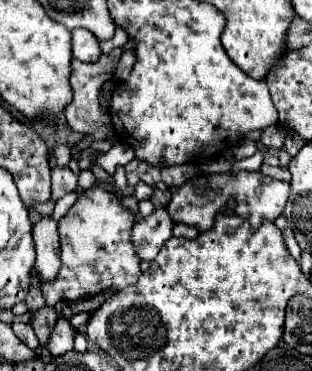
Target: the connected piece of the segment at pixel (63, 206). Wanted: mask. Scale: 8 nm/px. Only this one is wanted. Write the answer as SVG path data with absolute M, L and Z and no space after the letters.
M73 191L66 194L64 197L56 202L52 217L58 222L66 213L69 211L70 207L75 203L78 198L78 191Z

